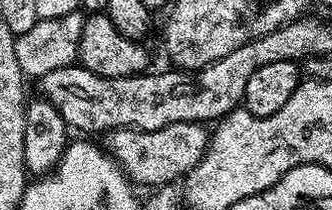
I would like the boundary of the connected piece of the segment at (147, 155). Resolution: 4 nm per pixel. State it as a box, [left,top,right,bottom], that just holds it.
[102,123,210,189]

